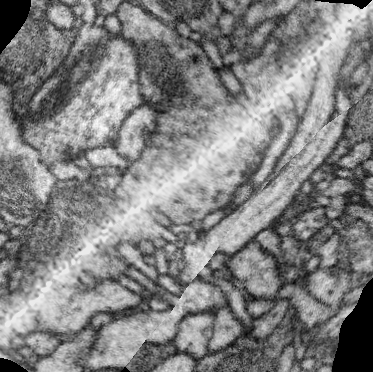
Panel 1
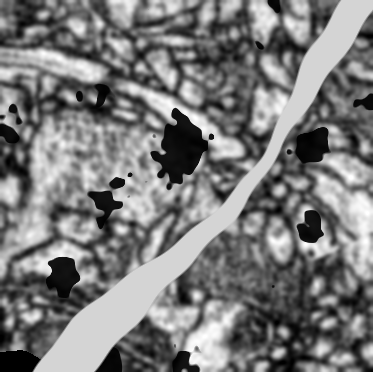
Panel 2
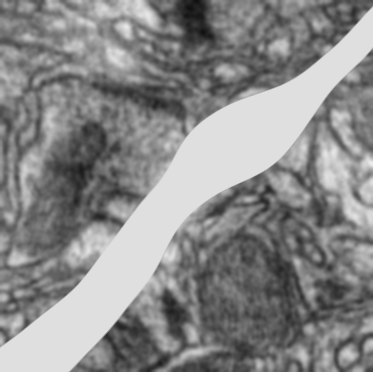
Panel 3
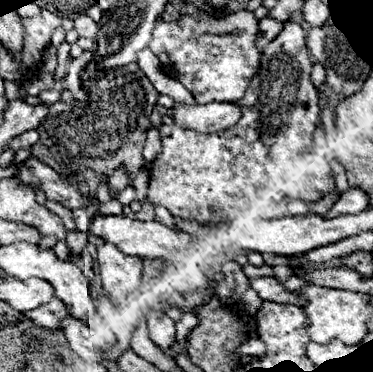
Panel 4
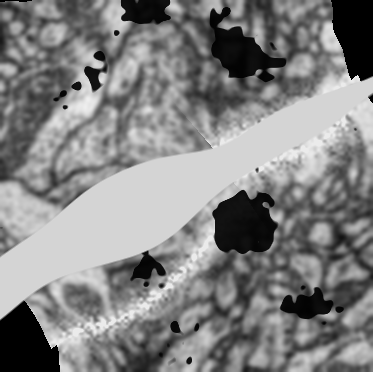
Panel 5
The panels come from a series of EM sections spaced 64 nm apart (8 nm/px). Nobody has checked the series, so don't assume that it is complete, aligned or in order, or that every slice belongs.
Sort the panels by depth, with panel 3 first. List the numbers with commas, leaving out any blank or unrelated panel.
3, 4, 1, 2, 5

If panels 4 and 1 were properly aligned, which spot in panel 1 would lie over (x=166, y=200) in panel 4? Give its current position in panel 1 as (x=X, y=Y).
(x=185, y=211)

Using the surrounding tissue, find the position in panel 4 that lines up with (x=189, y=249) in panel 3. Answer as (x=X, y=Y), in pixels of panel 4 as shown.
(x=161, y=124)

